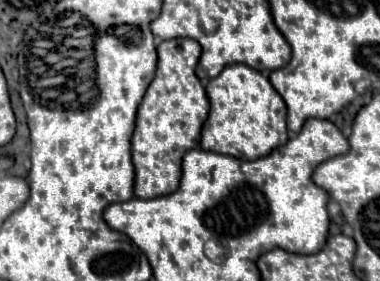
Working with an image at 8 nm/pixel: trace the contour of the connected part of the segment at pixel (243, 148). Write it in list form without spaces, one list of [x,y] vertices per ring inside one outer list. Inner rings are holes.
[[[232,63],[224,67],[218,77],[208,81],[206,95],[210,101],[210,113],[202,125],[202,149],[252,161],[288,141],[286,103],[260,71],[242,63]]]

